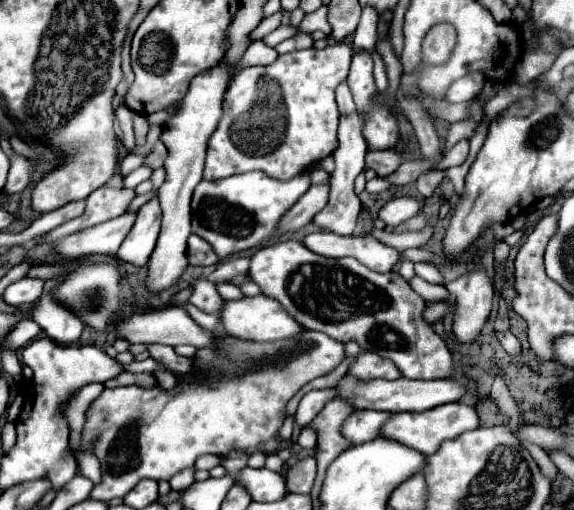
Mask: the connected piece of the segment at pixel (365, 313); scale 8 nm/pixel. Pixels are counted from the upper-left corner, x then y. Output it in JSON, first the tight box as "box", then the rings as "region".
{"box":[248,239,454,379],"region":[[[288,239],[256,251],[250,259],[248,277],[264,295],[280,301],[288,309],[288,315],[304,329],[322,331],[340,343],[356,341],[364,351],[394,361],[398,371],[408,379],[452,375],[454,363],[446,343],[420,315],[426,301],[412,291],[400,273],[376,273],[354,257],[320,257],[300,241]]]}

